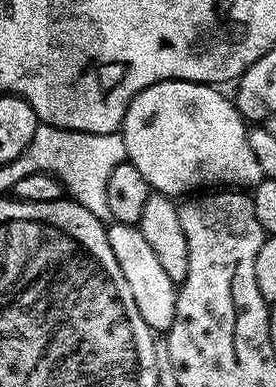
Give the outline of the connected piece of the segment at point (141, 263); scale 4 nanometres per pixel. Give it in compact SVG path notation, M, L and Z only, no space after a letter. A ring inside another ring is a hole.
M111 224L106 230L108 247L112 247L112 255L116 255L116 263L120 263L120 271L124 275L124 283L132 290L134 309L140 311L143 325L147 325L155 334L165 334L172 327L172 319L176 319L176 299L178 286L168 279L164 266L156 259L152 247L144 240L144 235L137 225Z

